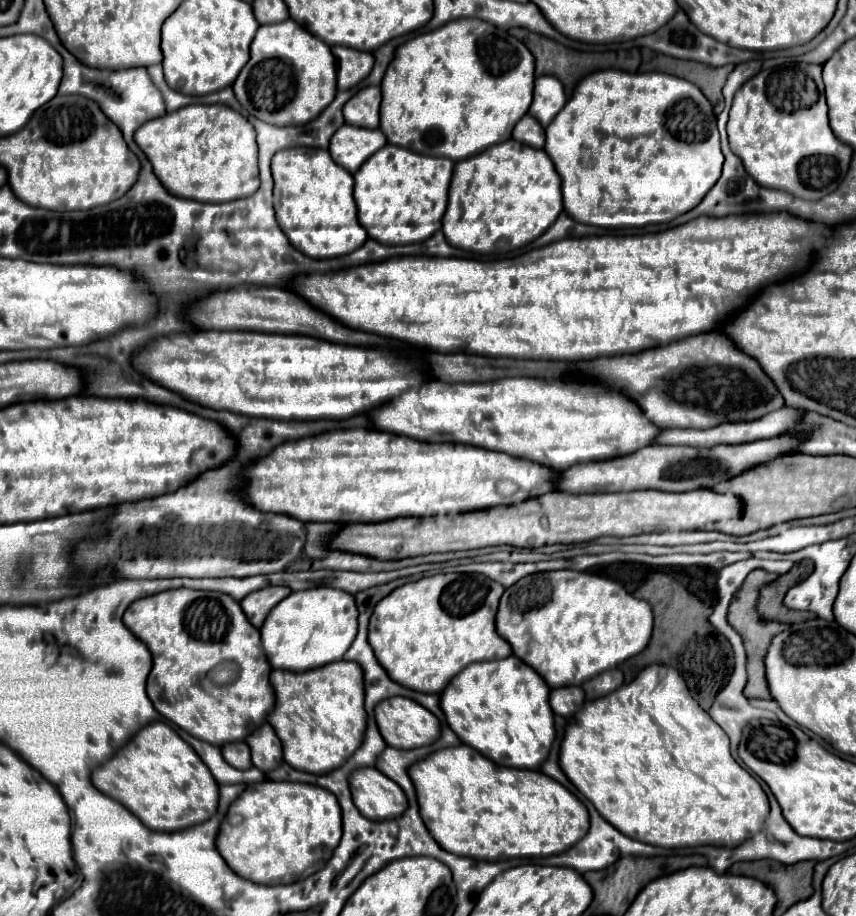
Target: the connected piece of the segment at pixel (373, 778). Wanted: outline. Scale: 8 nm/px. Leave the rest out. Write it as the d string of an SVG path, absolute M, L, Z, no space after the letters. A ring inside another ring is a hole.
M358 768L350 774L350 792L354 806L372 820L398 818L408 802L396 782L384 778L376 768Z

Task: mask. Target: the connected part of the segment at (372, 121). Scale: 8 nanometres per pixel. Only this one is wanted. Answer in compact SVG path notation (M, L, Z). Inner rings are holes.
M366 86L358 90L344 104L344 120L352 126L378 128L378 108L380 108L380 88Z

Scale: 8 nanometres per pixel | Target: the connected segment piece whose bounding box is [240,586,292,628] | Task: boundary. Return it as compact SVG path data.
M266 586L262 590L256 590L252 594L248 594L240 606L248 618L248 622L252 622L252 626L260 628L264 618L268 616L268 612L280 602L284 600L292 590L288 586Z

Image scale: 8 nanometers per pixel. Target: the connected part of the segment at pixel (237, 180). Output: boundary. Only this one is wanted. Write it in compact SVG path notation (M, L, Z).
M190 104L136 130L134 142L146 154L162 186L176 198L228 202L258 190L258 144L254 126L224 104Z

